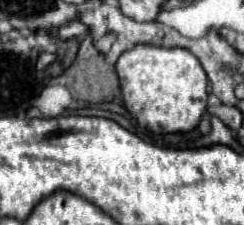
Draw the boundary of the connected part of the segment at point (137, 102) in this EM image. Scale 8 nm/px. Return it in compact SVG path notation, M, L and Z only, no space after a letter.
M140 44L124 52L116 62L126 110L142 128L154 134L190 132L206 112L208 76L200 60L184 48L158 48Z

